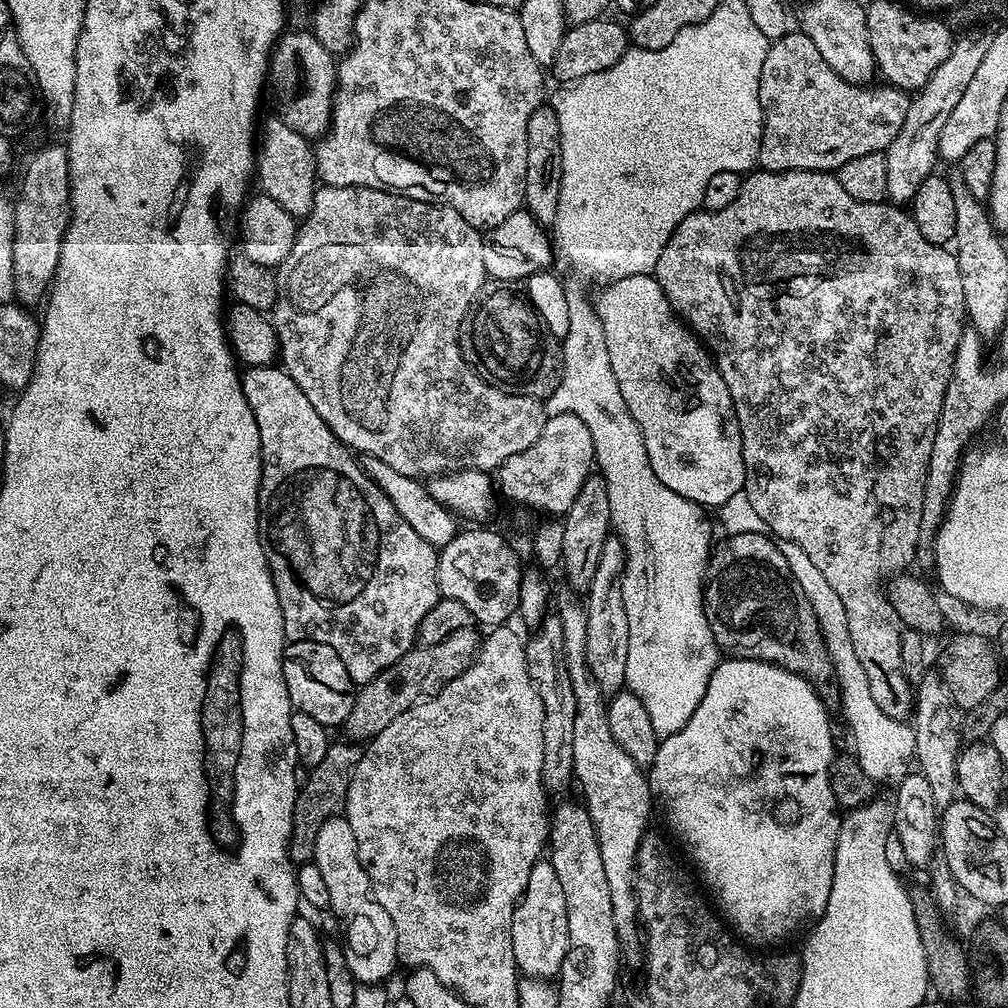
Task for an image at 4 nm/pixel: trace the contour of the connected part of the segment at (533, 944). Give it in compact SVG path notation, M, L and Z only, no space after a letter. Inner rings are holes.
M541 859L534 870L530 870L530 882L526 882L524 895L516 901L512 919L512 945L516 967L525 977L543 981L559 977L568 949L568 923L562 882L558 882L558 870L554 870L551 859Z

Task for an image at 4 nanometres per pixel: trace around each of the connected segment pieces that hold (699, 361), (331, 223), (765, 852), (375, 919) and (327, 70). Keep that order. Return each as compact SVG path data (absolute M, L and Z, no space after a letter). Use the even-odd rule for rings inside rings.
M655 275L627 276L621 280L611 281L605 288L608 289L594 301L594 307L602 322L602 330L606 334L606 350L610 350L610 366L614 370L614 378L618 378L618 390L622 390L622 398L626 398L626 406L630 410L634 422L638 422L654 474L663 484L670 486L670 490L674 490L674 494L682 494L682 498L693 500L695 504L701 505L705 509L719 509L720 505L728 502L734 494L744 491L744 455L742 454L742 434L736 421L736 411L732 405L730 390L726 386L722 374L716 369L715 359L698 339L696 333L676 315L662 286L656 281Z
M320 186L316 189L316 197L312 203L311 210L307 216L303 217L302 223L299 225L296 241L290 250L290 254L286 254L286 258L281 262L276 272L278 298L276 299L276 307L273 308L270 313L270 319L272 325L276 328L276 337L280 343L280 351L278 353L279 363L282 365L284 371L290 374L290 378L294 378L294 382L298 382L298 390L302 390L302 394L306 394L306 398L310 400L310 406L314 406L314 410L318 410L318 414L326 422L326 426L345 448L356 454L378 458L382 462L386 462L386 466L390 466L390 470L398 470L398 474L406 474L407 476L415 476L417 478L431 478L434 476L443 476L450 472L465 472L466 470L491 473L493 470L499 469L500 465L506 462L506 458L510 458L514 454L522 454L522 450L534 446L534 441L538 439L538 434L542 434L542 426L546 419L546 413L541 401L530 398L529 396L512 396L510 393L503 392L500 388L486 383L482 377L477 374L475 368L466 362L466 358L464 357L462 339L460 340L460 323L462 323L463 320L465 323L470 309L477 303L478 297L485 287L485 285L483 286L484 280L486 281L486 273L484 271L484 249L486 247L486 240L485 237L483 240L480 236L483 236L481 229L476 228L470 222L466 222L466 218L462 218L462 214L458 214L458 210L448 208L444 204L425 204L423 200L412 200L409 196L402 196L381 187L329 188L327 186Z
M721 659L690 722L686 722L686 726L682 726L682 730L673 736L663 737L659 741L656 758L650 765L650 787L655 799L664 803L669 826L689 844L688 852L692 855L693 862L700 867L709 890L716 895L716 900L720 903L719 911L724 916L728 915L728 924L732 923L746 939L753 940L756 944L772 944L775 940L784 940L791 932L798 931L808 919L811 921L819 918L828 909L841 813L832 789L832 724L828 721L828 712L824 709L819 694L812 689L812 684L813 681L801 673L789 672L779 664L767 660Z
M340 814L331 816L330 819L322 821L315 829L316 837L310 840L312 846L312 860L322 870L322 878L326 881L326 891L330 893L328 908L330 912L340 919L344 927L344 957L350 966L350 974L356 979L360 986L380 986L384 979L398 968L398 957L396 955L396 931L390 914L376 901L376 895L372 892L372 883L358 858L358 842L354 842L354 830L350 830L350 822Z
M311 30L304 32L285 31L279 37L275 48L270 57L272 63L272 79L278 91L280 91L280 112L279 119L284 121L286 126L290 126L298 134L302 134L305 138L323 137L328 131L332 122L332 101L336 99L336 69L338 60L333 53L326 50L326 46L322 46L322 42L318 42L316 35ZM296 72L300 72L300 89L296 92Z

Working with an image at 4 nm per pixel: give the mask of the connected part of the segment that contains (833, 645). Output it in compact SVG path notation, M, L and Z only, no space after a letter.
M789 540L777 541L783 558L790 567L791 576L799 583L802 594L810 602L816 615L816 623L824 641L824 651L830 661L830 672L836 675L836 684L840 687L840 708L848 722L848 736L852 739L851 755L856 757L858 766L866 770L866 774L877 785L895 785L909 775L915 757L915 730L911 723L895 720L886 714L874 702L874 694L870 691L870 681L866 678L866 670L862 662L858 662L858 654L854 654L854 642L850 642L850 630L846 626L846 606L842 606L842 598L834 594L834 586L822 575L822 570L814 566L800 546Z

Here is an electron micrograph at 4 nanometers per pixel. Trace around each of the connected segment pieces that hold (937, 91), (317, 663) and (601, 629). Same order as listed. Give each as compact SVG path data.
M972 30L960 34L952 41L950 54L946 54L946 62L930 74L930 82L911 97L906 122L902 122L902 130L898 130L898 138L884 152L886 158L886 190L887 199L897 206L907 205L914 198L918 186L933 175L935 164L938 164L938 138L942 134L942 126L946 126L946 118L950 118L950 110L958 106L966 86L970 86L982 58L986 58L986 50L990 50L992 36L984 30Z
M313 640L291 641L284 647L283 680L293 709L309 714L324 727L341 727L353 709L355 689L345 663L333 647Z
M609 535L598 558L598 570L590 578L586 593L586 662L594 682L605 694L621 691L625 687L626 650L630 650L630 625L626 622L626 606L622 602L624 577L624 544L619 536Z

